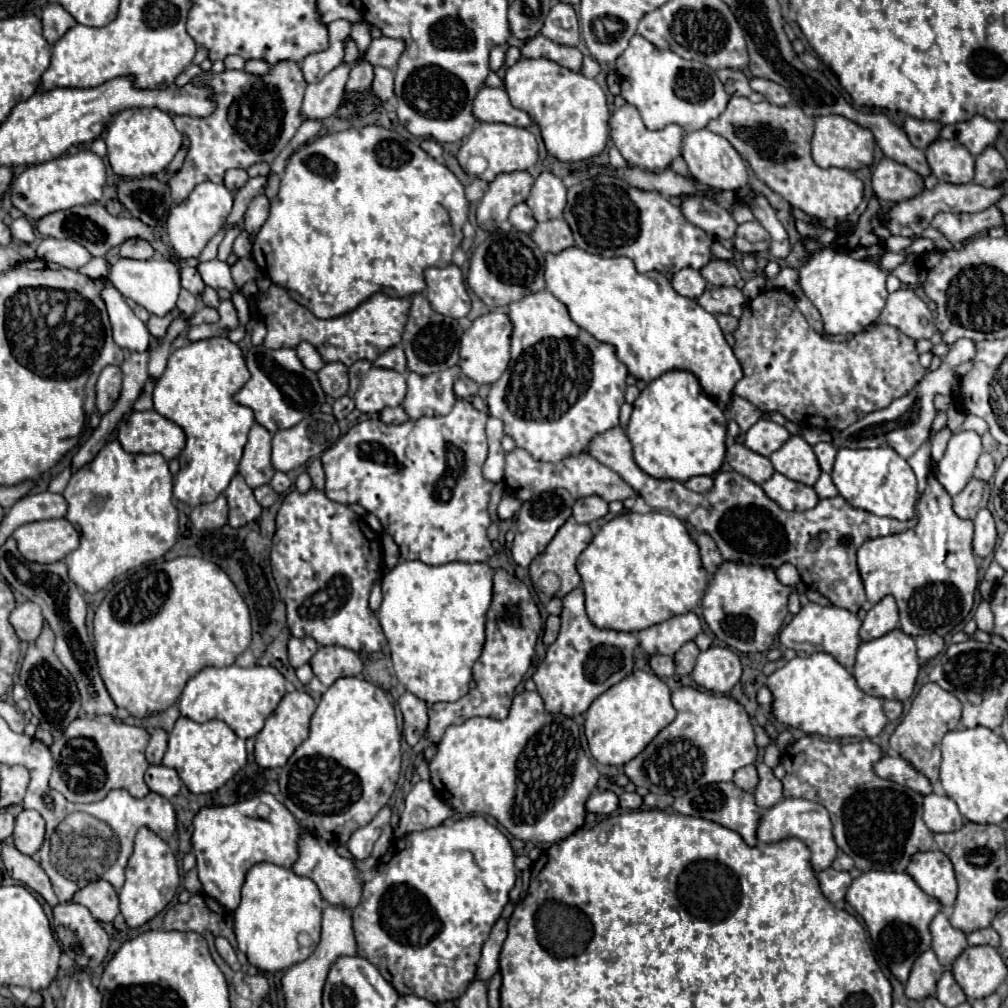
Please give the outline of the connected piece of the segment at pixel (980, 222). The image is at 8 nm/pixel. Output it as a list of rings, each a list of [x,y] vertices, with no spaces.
[[[988,207],[986,211],[980,213],[962,213],[962,215],[940,213],[932,219],[932,227],[938,229],[950,243],[958,243],[984,229],[1006,227],[1006,223],[998,207]]]

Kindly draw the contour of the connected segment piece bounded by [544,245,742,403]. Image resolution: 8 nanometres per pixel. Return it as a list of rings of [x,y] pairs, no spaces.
[[[576,245],[562,249],[560,253],[546,253],[546,287],[548,291],[560,299],[572,317],[572,321],[594,335],[598,341],[612,343],[616,347],[618,359],[628,367],[630,375],[642,379],[646,383],[658,379],[666,371],[682,369],[696,375],[702,389],[720,403],[728,403],[732,395],[732,387],[742,379],[742,367],[734,357],[730,345],[724,339],[722,329],[716,323],[716,317],[704,311],[694,299],[678,295],[670,281],[660,271],[638,273],[632,259],[628,257],[600,257],[588,253]]]

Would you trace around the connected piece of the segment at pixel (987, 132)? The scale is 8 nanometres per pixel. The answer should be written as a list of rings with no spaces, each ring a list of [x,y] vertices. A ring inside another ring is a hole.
[[[974,115],[970,121],[962,121],[956,125],[944,125],[940,131],[940,137],[942,139],[956,139],[964,147],[968,147],[968,151],[972,155],[980,155],[982,149],[996,143],[998,127],[992,121],[988,121],[986,117]]]

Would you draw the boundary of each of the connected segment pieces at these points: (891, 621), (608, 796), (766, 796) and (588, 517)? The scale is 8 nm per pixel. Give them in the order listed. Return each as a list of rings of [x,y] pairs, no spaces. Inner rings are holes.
[[[886,595],[880,603],[876,603],[868,611],[868,615],[860,627],[860,637],[864,641],[870,641],[870,639],[886,635],[888,631],[892,631],[896,627],[898,627],[898,607],[896,607],[894,597]]]
[[[596,791],[588,799],[588,811],[590,813],[600,813],[600,815],[610,815],[618,809],[618,797],[612,791]]]
[[[764,763],[758,765],[758,775],[760,775],[760,783],[754,791],[756,797],[756,805],[766,811],[768,807],[776,805],[782,799],[782,783],[772,775],[772,769],[766,767]]]
[[[590,495],[590,497],[582,497],[574,503],[572,507],[572,517],[578,523],[590,523],[594,519],[600,519],[608,513],[608,503],[604,499],[600,499],[598,495]]]

